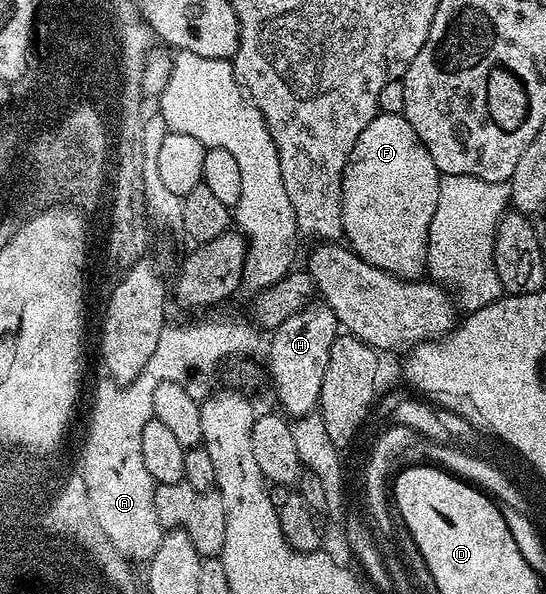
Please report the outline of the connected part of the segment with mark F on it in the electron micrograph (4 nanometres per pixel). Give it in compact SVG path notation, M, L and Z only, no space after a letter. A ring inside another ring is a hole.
M377 112L376 118L358 135L354 151L342 175L342 223L344 237L353 253L382 271L414 281L425 276L428 267L428 236L430 219L438 211L441 174L430 159L430 151L418 139L418 131L401 114Z

